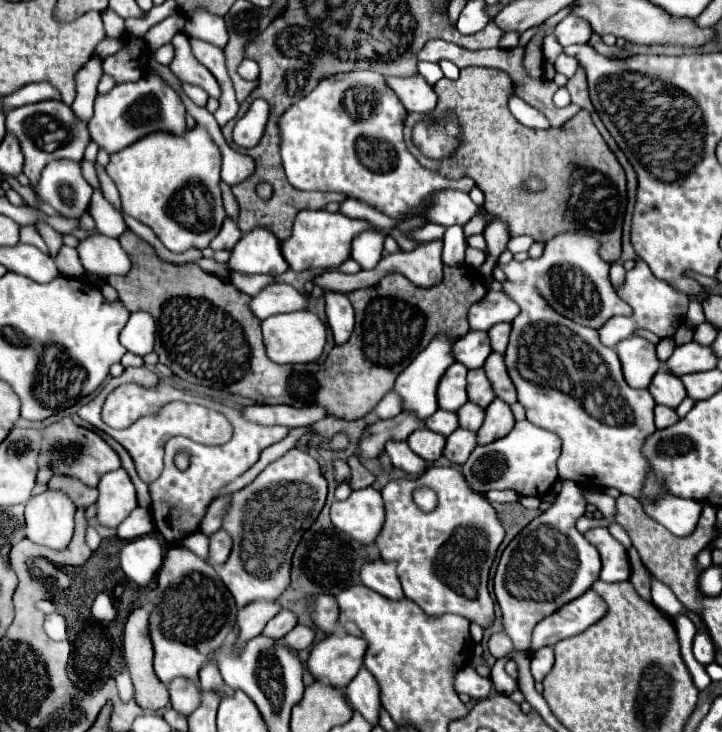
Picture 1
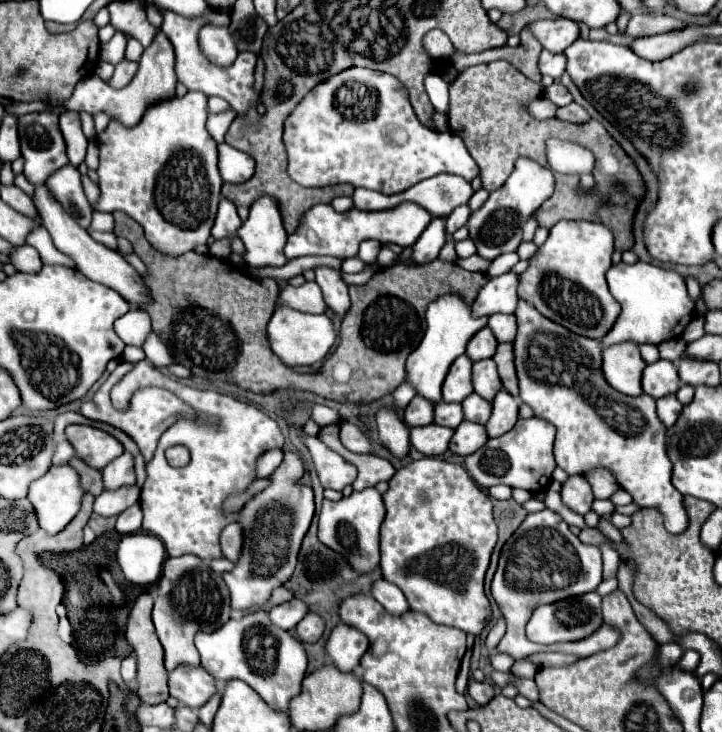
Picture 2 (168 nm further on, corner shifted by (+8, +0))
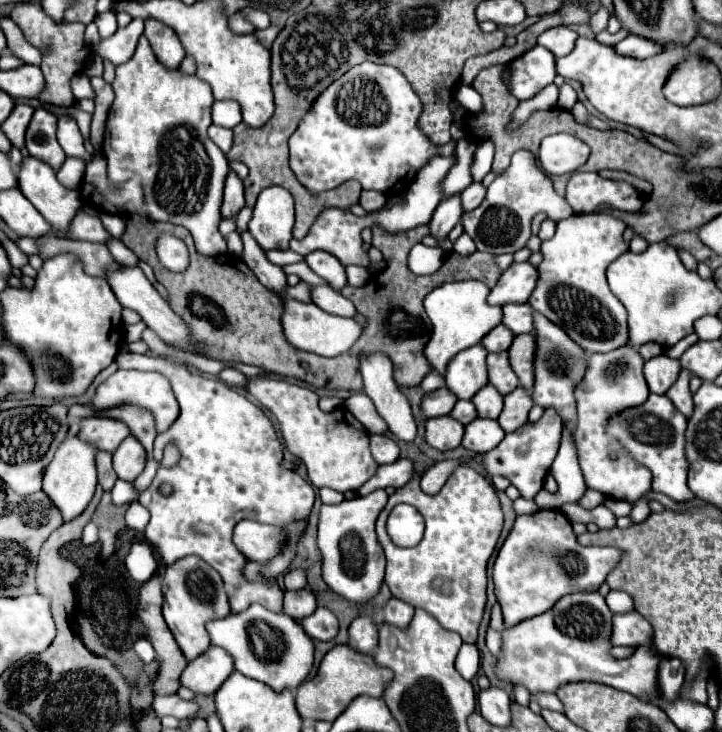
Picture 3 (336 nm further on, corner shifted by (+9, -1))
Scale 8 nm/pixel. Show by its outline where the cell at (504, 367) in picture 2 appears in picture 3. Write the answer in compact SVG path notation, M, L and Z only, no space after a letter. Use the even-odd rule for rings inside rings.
M517 335L509 347L509 363L519 385L525 391L533 389L533 335Z

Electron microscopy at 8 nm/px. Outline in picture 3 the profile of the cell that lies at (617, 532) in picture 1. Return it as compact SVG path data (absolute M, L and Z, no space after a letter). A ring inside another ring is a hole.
M639 499L639 501L635 501L633 503L633 509L631 509L631 513L629 513L629 517L631 517L631 521L633 523L641 523L641 521L645 521L647 517L649 517L649 505L647 505L647 501L643 501L643 499Z

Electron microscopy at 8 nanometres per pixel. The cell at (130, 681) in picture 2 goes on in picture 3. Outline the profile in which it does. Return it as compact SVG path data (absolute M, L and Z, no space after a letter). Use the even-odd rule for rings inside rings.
M137 639L135 643L133 643L133 651L137 653L137 657L143 661L143 663L151 663L153 661L153 647L151 647L151 643L147 641L147 639Z

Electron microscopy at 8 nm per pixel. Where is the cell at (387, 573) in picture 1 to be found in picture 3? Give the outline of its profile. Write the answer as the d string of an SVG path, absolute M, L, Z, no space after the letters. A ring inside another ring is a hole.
M391 597L391 599L385 603L383 613L385 613L385 621L387 621L387 623L397 625L397 627L407 627L409 621L411 621L411 617L413 617L413 613L415 613L415 609L413 609L409 603Z

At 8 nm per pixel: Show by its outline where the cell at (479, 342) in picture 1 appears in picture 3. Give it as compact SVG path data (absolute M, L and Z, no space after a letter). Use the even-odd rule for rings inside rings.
M497 325L495 329L491 329L491 331L481 339L481 345L483 345L489 353L499 353L499 351L507 351L511 341L513 341L513 333L511 333L505 325Z

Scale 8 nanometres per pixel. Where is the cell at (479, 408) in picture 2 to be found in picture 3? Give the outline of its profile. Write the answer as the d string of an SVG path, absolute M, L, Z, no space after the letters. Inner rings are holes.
M485 385L471 401L477 409L477 417L483 419L497 419L503 409L503 397L495 391L493 385Z

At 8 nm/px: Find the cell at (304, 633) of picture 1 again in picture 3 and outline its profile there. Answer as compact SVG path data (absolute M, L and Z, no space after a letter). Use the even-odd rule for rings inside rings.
M317 607L315 613L311 613L309 617L305 617L301 621L301 625L303 625L305 633L317 641L331 641L339 631L337 617L325 607Z

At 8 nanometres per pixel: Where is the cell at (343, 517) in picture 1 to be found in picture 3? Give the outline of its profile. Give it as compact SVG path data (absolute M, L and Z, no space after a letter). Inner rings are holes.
M377 489L365 497L345 499L339 505L321 505L317 545L323 555L323 581L349 601L367 601L381 587L387 561L375 535L375 521L385 503L387 493Z

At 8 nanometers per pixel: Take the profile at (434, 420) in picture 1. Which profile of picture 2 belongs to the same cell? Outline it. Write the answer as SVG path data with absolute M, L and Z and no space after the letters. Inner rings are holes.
M438 402L434 414L436 414L436 416L434 416L434 422L440 424L440 426L448 426L448 428L456 428L456 426L460 426L460 422L464 420L462 404Z

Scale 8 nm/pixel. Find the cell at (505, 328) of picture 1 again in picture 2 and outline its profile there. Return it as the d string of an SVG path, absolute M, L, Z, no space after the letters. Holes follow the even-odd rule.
M492 314L488 320L488 326L494 330L494 336L498 338L498 342L512 342L518 330L518 322L514 314Z

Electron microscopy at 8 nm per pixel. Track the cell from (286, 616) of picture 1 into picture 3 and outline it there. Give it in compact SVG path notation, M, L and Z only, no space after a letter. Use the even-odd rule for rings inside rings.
M309 589L301 591L285 591L283 599L283 613L289 615L295 621L301 621L303 617L311 615L317 609L315 605L315 595Z

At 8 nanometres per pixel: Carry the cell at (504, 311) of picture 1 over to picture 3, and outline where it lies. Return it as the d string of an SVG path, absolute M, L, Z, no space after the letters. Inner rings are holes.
M513 263L491 289L487 303L503 307L505 303L527 303L537 281L537 269L529 263Z

